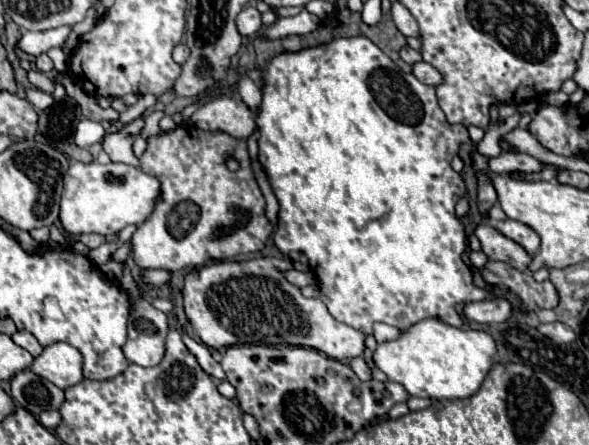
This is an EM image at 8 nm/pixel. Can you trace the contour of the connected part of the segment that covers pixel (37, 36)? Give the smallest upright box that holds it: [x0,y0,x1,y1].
[18,27,72,55]

